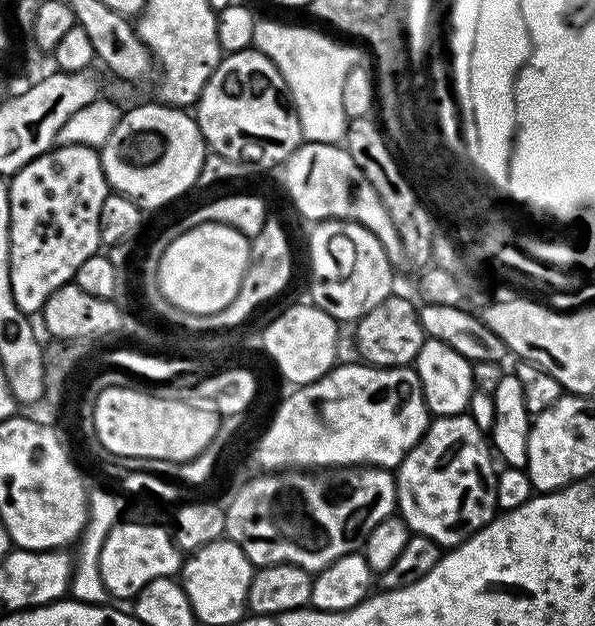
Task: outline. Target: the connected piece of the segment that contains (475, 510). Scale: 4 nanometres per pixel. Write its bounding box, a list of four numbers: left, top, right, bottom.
[396,413,497,547]

